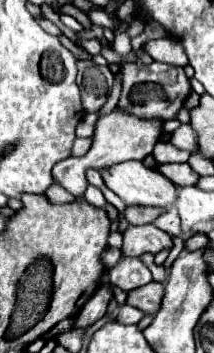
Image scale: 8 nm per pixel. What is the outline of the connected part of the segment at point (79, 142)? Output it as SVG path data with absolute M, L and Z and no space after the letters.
M93 136L89 138L76 138L72 146L72 155L80 157L85 155L93 142Z

